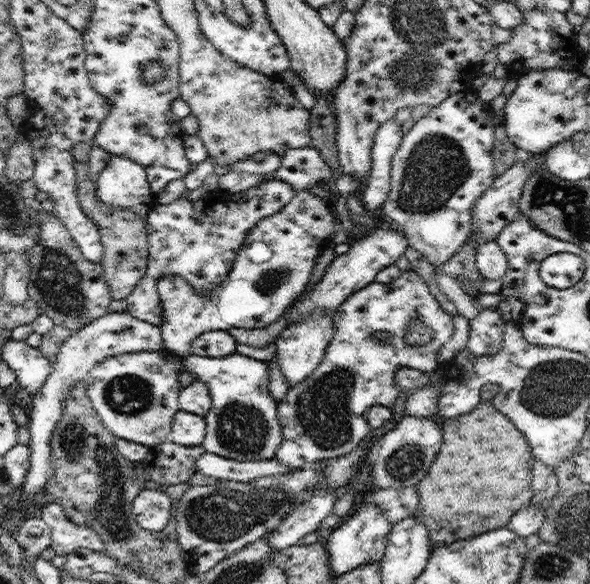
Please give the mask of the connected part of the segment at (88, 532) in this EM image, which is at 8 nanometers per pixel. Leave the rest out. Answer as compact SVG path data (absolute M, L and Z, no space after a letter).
M50 500L42 507L42 521L51 531L51 545L59 556L67 556L77 548L89 548L96 553L104 552L104 543L99 535L88 525L77 525L69 519L59 503Z

